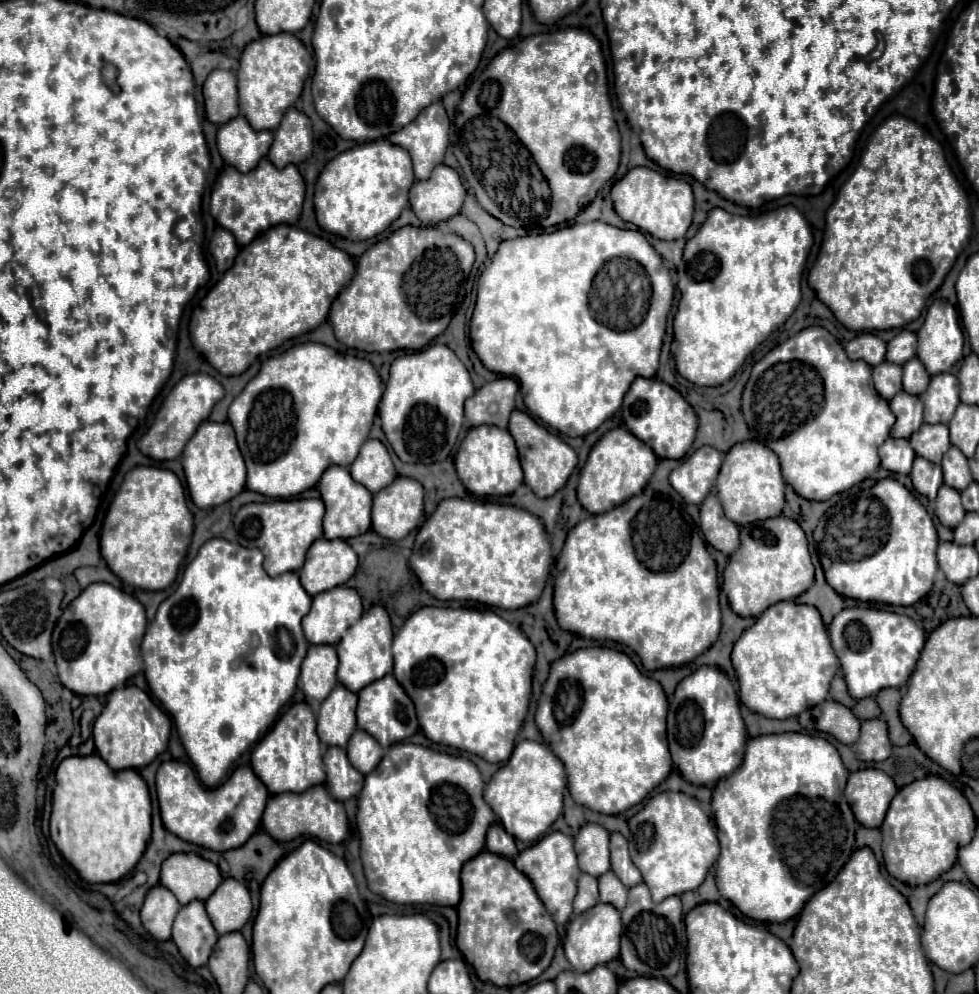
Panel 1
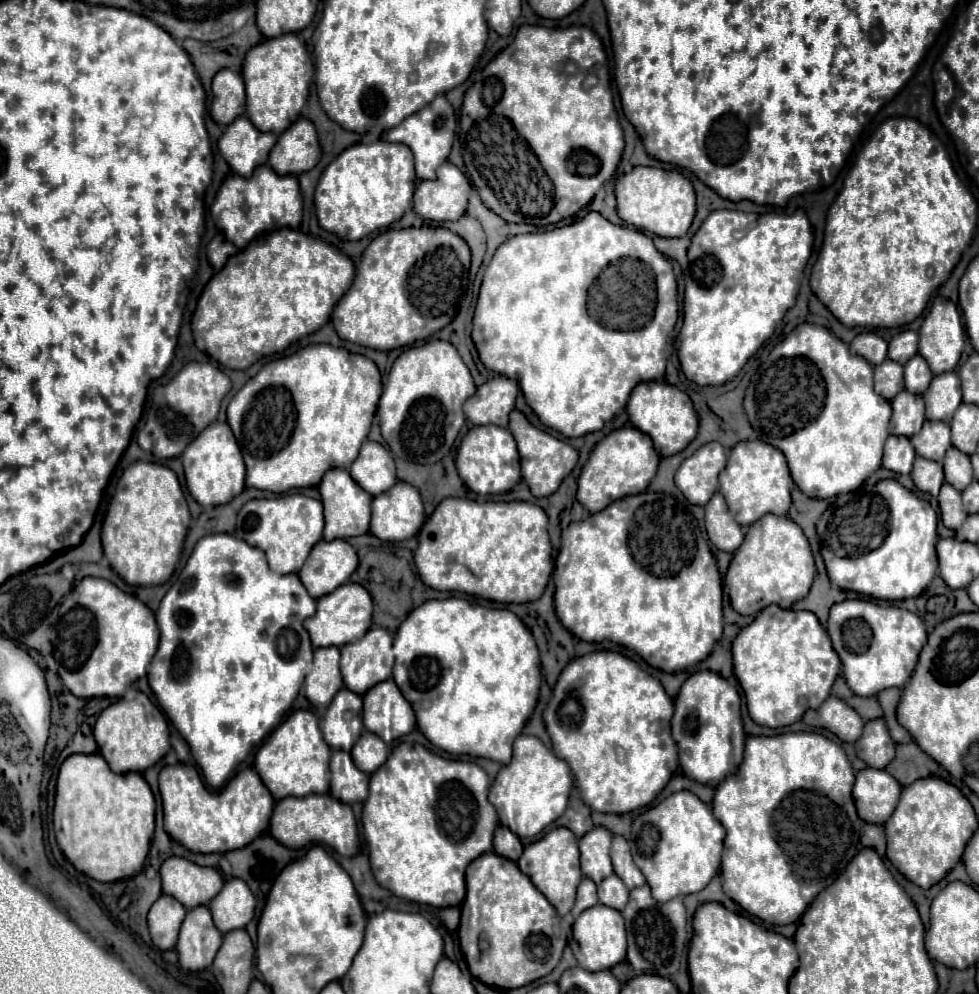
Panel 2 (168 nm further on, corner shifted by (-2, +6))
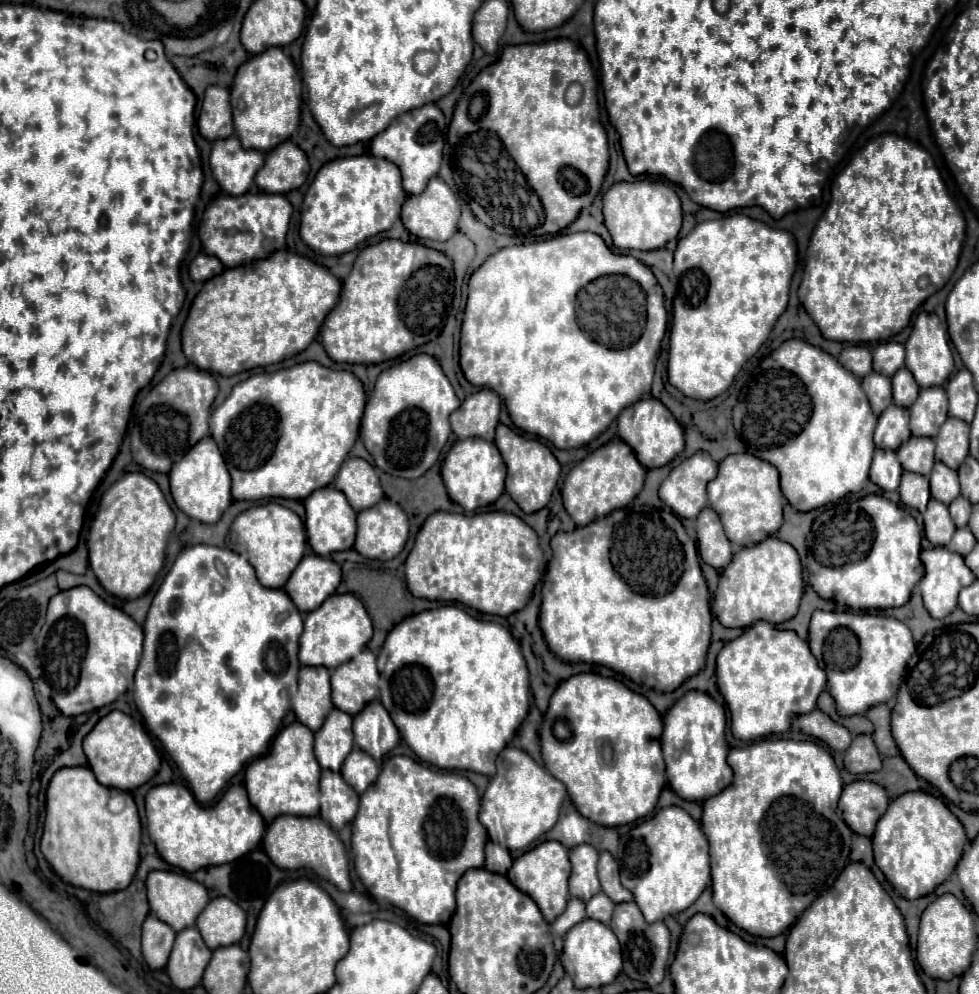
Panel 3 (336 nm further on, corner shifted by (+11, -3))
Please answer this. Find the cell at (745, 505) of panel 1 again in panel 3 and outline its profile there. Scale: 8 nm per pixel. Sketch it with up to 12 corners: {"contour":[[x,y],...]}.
{"contour":[[728,455],[708,501],[728,539],[754,545],[782,525],[778,471]]}

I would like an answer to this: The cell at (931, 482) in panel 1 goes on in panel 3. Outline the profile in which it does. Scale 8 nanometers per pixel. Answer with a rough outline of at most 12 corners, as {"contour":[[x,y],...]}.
{"contour":[[904,473],[898,487],[904,505],[926,511],[928,479]]}

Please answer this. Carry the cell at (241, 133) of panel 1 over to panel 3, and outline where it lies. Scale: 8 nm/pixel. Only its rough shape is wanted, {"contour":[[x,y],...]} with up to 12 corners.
{"contour":[[236,135],[212,145],[210,169],[228,195],[244,195],[264,163]]}

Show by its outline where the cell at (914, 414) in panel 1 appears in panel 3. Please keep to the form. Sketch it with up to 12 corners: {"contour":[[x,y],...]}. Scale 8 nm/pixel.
{"contour":[[888,407],[878,417],[874,443],[898,449],[910,437],[910,413]]}

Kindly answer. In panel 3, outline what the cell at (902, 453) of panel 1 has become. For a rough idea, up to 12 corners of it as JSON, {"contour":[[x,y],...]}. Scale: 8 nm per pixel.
{"contour":[[876,449],[870,481],[884,491],[900,485],[896,453]]}

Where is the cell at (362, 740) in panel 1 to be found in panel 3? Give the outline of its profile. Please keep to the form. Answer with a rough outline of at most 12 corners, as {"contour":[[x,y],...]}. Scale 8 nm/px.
{"contour":[[354,747],[340,773],[356,793],[374,783],[376,761]]}

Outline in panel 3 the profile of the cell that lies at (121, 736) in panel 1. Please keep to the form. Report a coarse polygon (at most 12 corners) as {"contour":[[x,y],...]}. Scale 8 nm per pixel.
{"contour":[[110,711],[84,737],[104,787],[132,791],[160,769],[150,735]]}

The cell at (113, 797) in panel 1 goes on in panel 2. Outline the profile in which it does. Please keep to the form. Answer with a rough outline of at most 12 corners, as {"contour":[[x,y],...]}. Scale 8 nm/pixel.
{"contour":[[101,754],[69,756],[53,830],[99,882],[143,870],[155,798]]}

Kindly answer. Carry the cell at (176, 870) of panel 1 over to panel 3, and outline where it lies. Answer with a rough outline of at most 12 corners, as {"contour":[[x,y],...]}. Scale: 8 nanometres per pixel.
{"contour":[[172,871],[146,879],[150,911],[174,931],[210,901],[202,883]]}

